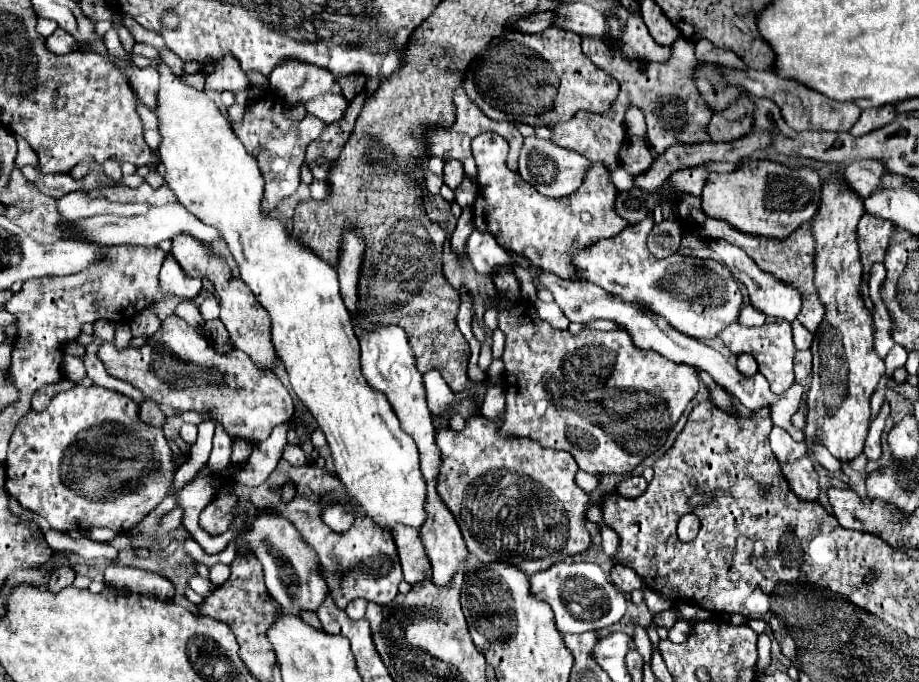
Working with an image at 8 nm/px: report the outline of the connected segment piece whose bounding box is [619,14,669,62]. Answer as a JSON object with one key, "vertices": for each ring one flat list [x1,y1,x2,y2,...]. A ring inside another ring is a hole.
{"vertices":[[631,14,631,18,627,20,619,50,627,60,665,62,669,58,669,48,663,48,655,40,651,40,651,34,639,14]]}

